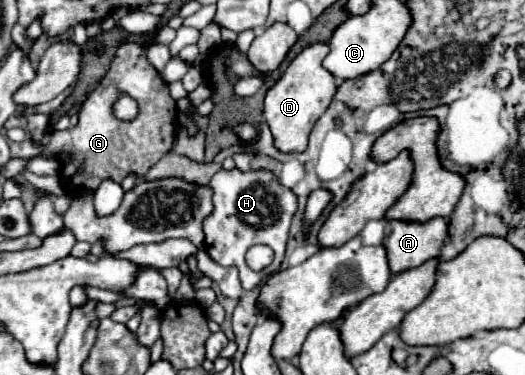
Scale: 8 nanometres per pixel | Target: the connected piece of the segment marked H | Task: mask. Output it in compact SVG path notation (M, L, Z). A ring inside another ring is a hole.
M220 169L210 179L208 187L214 191L214 211L202 221L206 253L222 267L236 267L244 289L260 287L262 281L280 269L284 259L290 221L296 213L296 195L290 189L280 187L270 171L242 173L238 169ZM252 245L268 245L274 251L274 261L262 271L252 271L244 261L244 255Z

